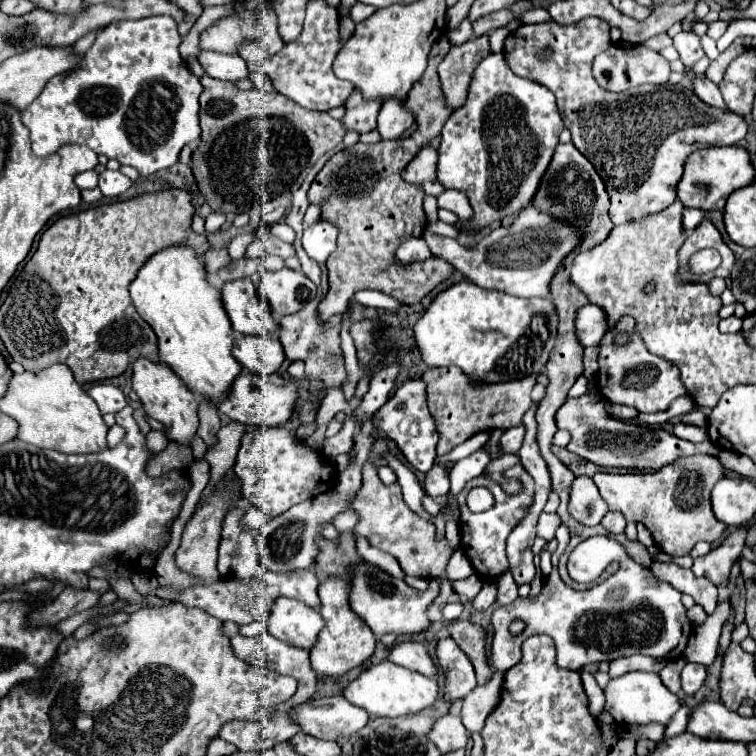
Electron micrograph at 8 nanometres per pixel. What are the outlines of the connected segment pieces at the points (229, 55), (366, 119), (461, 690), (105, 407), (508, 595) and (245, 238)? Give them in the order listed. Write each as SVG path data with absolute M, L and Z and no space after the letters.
M237 47L236 52L214 52L214 50L200 50L200 54L198 54L198 62L202 64L202 68L206 70L206 74L208 74L208 76L218 78L218 80L236 82L236 80L240 80L240 78L248 78L248 68L246 68L246 62L238 54Z
M354 90L344 106L346 116L342 118L342 122L346 130L358 130L360 134L364 134L376 128L376 116L382 100L362 100L362 92Z
M452 638L438 640L438 664L446 674L446 698L456 702L476 688L474 666Z
M94 384L88 388L88 396L94 398L94 402L98 404L102 414L120 412L128 404L124 392L112 384Z
M504 572L496 580L496 584L498 584L498 600L496 600L498 606L506 606L518 598L518 584L514 582L510 572Z
M250 232L238 234L238 236L230 242L230 246L228 246L228 254L230 254L232 258L242 258L244 252L246 252L246 248L248 248L248 244L250 244L254 238L256 238L256 236L250 234Z

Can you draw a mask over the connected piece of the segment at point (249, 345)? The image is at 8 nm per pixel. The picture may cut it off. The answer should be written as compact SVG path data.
M236 336L232 356L242 368L258 376L272 376L286 360L284 348L274 336Z

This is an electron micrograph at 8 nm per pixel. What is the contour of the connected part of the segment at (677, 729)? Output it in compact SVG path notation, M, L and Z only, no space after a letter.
M682 706L670 720L670 724L666 726L666 736L676 736L676 734L682 734L686 732L686 724L688 724L688 718L690 718L690 712L692 708L688 706Z

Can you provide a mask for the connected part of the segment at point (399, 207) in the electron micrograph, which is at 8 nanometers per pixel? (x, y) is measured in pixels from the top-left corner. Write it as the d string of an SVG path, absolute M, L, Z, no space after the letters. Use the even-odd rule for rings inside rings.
M442 36L434 48L430 48L430 64L422 74L422 80L414 84L404 106L416 114L418 130L410 138L382 140L376 144L356 142L350 148L336 152L324 168L316 174L308 202L318 204L322 218L338 226L338 248L330 254L328 266L329 290L326 298L320 302L318 312L322 320L328 320L332 314L342 314L358 290L380 290L398 298L402 304L418 304L428 292L442 284L450 274L452 266L444 260L426 260L414 266L396 268L394 250L408 238L422 236L426 228L426 214L422 210L424 190L420 184L406 184L400 176L404 166L418 154L428 140L436 138L454 110L442 102L442 86L438 78L438 64L442 62L446 50L450 48L448 36Z

